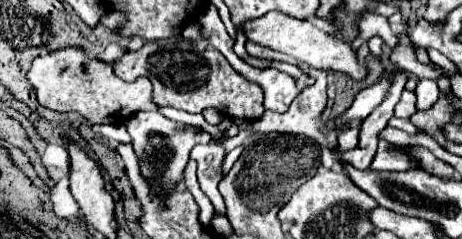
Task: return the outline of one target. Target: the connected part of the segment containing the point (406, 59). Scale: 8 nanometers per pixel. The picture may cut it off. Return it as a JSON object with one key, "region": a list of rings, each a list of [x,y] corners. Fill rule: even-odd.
{"region":[[[399,34],[401,38],[401,46],[397,46],[391,54],[391,64],[403,72],[409,72],[409,74],[415,74],[417,78],[431,78],[431,80],[437,80],[441,74],[445,74],[441,68],[429,68],[429,66],[423,66],[421,62],[417,62],[415,58],[415,52],[413,52],[413,44],[411,40],[407,38],[407,34]]]}

